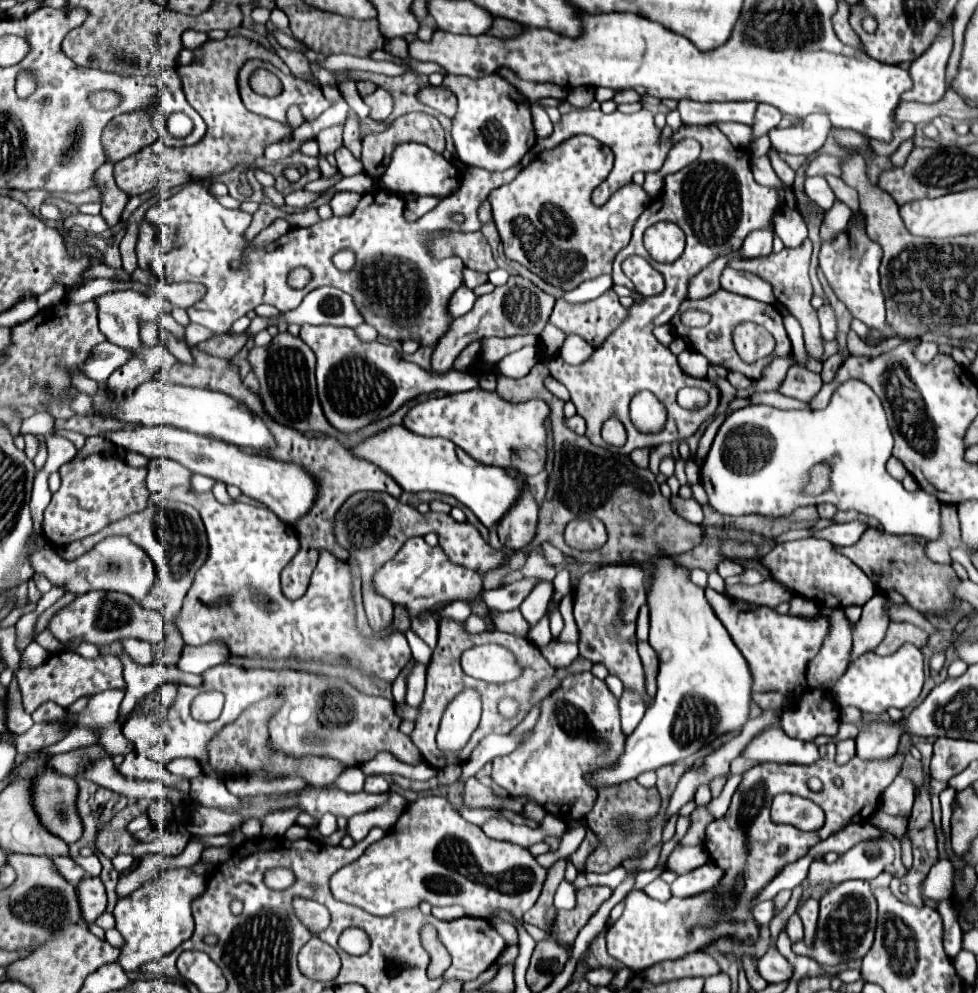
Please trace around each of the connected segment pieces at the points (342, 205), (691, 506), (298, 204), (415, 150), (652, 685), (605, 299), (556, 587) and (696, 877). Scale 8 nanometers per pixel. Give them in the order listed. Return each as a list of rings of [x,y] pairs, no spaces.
[[[337,192],[330,201],[335,216],[349,215],[358,205],[362,195],[355,192]]]
[[[675,494],[675,496],[671,496],[671,506],[675,508],[675,512],[681,518],[685,518],[685,520],[689,520],[693,524],[703,522],[703,508],[695,498],[681,498],[679,494]]]
[[[293,190],[285,196],[285,203],[293,208],[309,208],[323,192],[309,192],[309,190]]]
[[[407,142],[407,144],[395,146],[387,172],[385,176],[381,176],[381,184],[395,194],[413,192],[417,196],[449,196],[459,190],[461,172],[451,162],[447,162],[441,154],[435,154],[431,148],[423,144]]]
[[[639,642],[639,656],[641,656],[641,662],[643,662],[643,668],[645,668],[645,678],[647,678],[647,694],[649,696],[655,696],[657,692],[657,666],[659,666],[659,658],[655,654],[655,650],[649,646],[649,642]]]
[[[607,290],[603,296],[583,304],[567,304],[557,300],[549,322],[565,334],[577,332],[593,348],[599,348],[599,344],[615,332],[615,326],[619,326],[625,316],[627,308],[619,304],[619,296],[613,290]]]
[[[561,570],[555,580],[553,580],[553,596],[551,602],[553,606],[559,606],[559,602],[563,600],[563,596],[567,596],[571,592],[571,582],[569,582],[569,572]]]
[[[707,862],[687,874],[681,874],[671,884],[671,892],[673,892],[673,896],[679,896],[679,898],[695,896],[699,892],[707,892],[707,890],[715,888],[715,884],[719,884],[721,878],[723,878],[723,870],[717,864]]]

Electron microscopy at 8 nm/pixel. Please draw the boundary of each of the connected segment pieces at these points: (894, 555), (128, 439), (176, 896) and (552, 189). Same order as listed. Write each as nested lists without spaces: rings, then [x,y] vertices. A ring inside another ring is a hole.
[[[869,528],[857,544],[849,548],[839,548],[839,552],[845,554],[869,576],[879,594],[895,590],[907,598],[911,608],[919,612],[935,612],[947,618],[947,614],[953,610],[951,600],[955,600],[951,592],[947,592],[947,586],[951,580],[955,580],[957,574],[951,566],[929,560],[925,556],[925,546],[927,540],[923,540],[923,536],[891,536],[877,528]]]
[[[151,426],[151,428],[127,428],[127,430],[115,430],[115,432],[103,432],[99,434],[107,442],[137,452],[149,460],[153,458],[171,458],[191,472],[209,476],[213,480],[223,480],[225,484],[237,486],[245,496],[259,500],[269,510],[273,510],[283,522],[295,524],[303,514],[307,514],[317,498],[317,482],[311,480],[307,472],[303,472],[297,464],[277,462],[273,458],[253,456],[241,452],[233,444],[225,444],[219,440],[211,440],[175,426]]]
[[[167,868],[133,894],[119,898],[113,916],[115,928],[125,940],[117,960],[125,972],[139,970],[143,964],[171,954],[177,946],[193,936],[191,900],[197,898],[203,890],[205,878],[193,874],[191,868]]]
[[[573,136],[561,142],[557,148],[541,152],[529,168],[519,172],[519,176],[513,182],[493,190],[489,194],[489,204],[493,212],[493,222],[499,230],[505,248],[505,256],[565,292],[577,288],[585,280],[611,274],[611,262],[615,254],[629,244],[635,220],[650,203],[650,198],[643,192],[643,188],[631,182],[619,188],[603,208],[595,206],[591,202],[591,194],[609,176],[611,168],[611,148],[599,144],[591,136]]]

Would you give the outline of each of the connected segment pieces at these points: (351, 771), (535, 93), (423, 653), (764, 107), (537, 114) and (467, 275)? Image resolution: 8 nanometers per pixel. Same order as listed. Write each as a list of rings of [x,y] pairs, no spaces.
[[[353,766],[344,770],[335,782],[327,785],[327,788],[339,788],[349,793],[358,793],[363,790],[366,776],[361,768]]]
[[[499,68],[499,72],[509,84],[513,84],[517,88],[517,92],[523,92],[523,96],[527,96],[527,100],[535,102],[537,98],[545,98],[545,96],[551,96],[555,100],[565,100],[567,98],[567,90],[565,88],[559,88],[555,84],[535,84],[535,82],[525,82],[521,80],[519,76],[515,76],[511,70],[507,68]]]
[[[411,630],[407,632],[407,640],[409,640],[409,646],[411,646],[411,650],[413,650],[413,658],[417,660],[417,662],[421,662],[421,664],[429,664],[431,662],[431,654],[433,654],[433,650],[417,636],[417,634],[413,634]]]
[[[759,104],[755,112],[755,124],[752,126],[752,142],[767,134],[771,128],[775,128],[781,122],[781,112],[771,104]]]
[[[531,104],[531,116],[533,116],[533,128],[535,128],[535,134],[539,138],[547,138],[551,136],[553,132],[553,124],[545,112],[545,108],[537,106],[537,104]]]
[[[465,270],[463,272],[463,284],[467,288],[477,288],[479,284],[485,284],[487,282],[487,274],[481,274],[481,272],[471,272],[471,270]]]

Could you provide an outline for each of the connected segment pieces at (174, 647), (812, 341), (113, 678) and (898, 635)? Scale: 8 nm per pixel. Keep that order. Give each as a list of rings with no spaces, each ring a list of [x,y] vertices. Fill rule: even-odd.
[[[167,502],[165,506],[155,504],[155,506],[147,506],[143,512],[135,512],[135,516],[127,516],[123,520],[117,520],[115,524],[109,524],[107,528],[103,528],[103,532],[97,532],[95,536],[87,536],[87,540],[79,540],[75,544],[67,544],[67,548],[59,548],[59,556],[65,560],[79,558],[85,552],[89,552],[97,542],[113,534],[127,536],[131,542],[143,548],[157,566],[157,582],[141,604],[143,608],[161,612],[165,618],[165,642],[161,644],[161,648],[155,648],[155,662],[177,664],[181,656],[183,640],[179,636],[179,630],[175,628],[175,614],[179,612],[187,590],[191,588],[191,580],[195,578],[195,572],[203,566],[203,560],[207,560],[207,534],[203,528],[203,520],[195,508],[181,502]]]
[[[803,240],[801,246],[797,248],[783,248],[779,254],[771,252],[769,256],[759,256],[755,260],[733,260],[729,266],[735,270],[745,270],[751,272],[755,276],[759,276],[761,280],[769,282],[773,286],[773,294],[777,298],[779,304],[783,304],[801,324],[803,334],[805,334],[805,348],[812,357],[822,361],[823,354],[823,338],[819,332],[819,320],[817,314],[811,306],[811,298],[813,298],[813,288],[811,288],[811,280],[809,280],[809,260],[811,260],[811,250],[813,244],[811,240]]]
[[[57,652],[51,654],[41,666],[19,668],[15,672],[15,680],[19,684],[27,714],[33,714],[35,708],[39,708],[39,704],[47,700],[67,708],[69,704],[73,704],[83,696],[93,696],[97,692],[113,690],[113,688],[125,690],[125,680],[121,676],[121,662],[111,654],[99,654],[97,658],[83,658],[73,652]]]
[[[901,622],[901,624],[889,624],[889,630],[887,630],[887,636],[885,640],[873,650],[881,656],[885,654],[891,654],[891,652],[897,652],[903,644],[911,642],[915,644],[917,648],[921,648],[927,640],[927,632],[923,632],[921,628],[909,624],[909,622]]]

